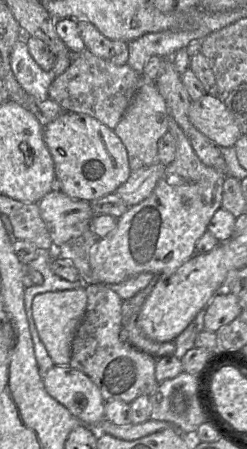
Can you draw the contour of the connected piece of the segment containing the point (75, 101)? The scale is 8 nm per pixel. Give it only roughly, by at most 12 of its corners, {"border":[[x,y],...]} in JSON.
{"border":[[88,49],[49,99],[114,129],[145,77]]}

